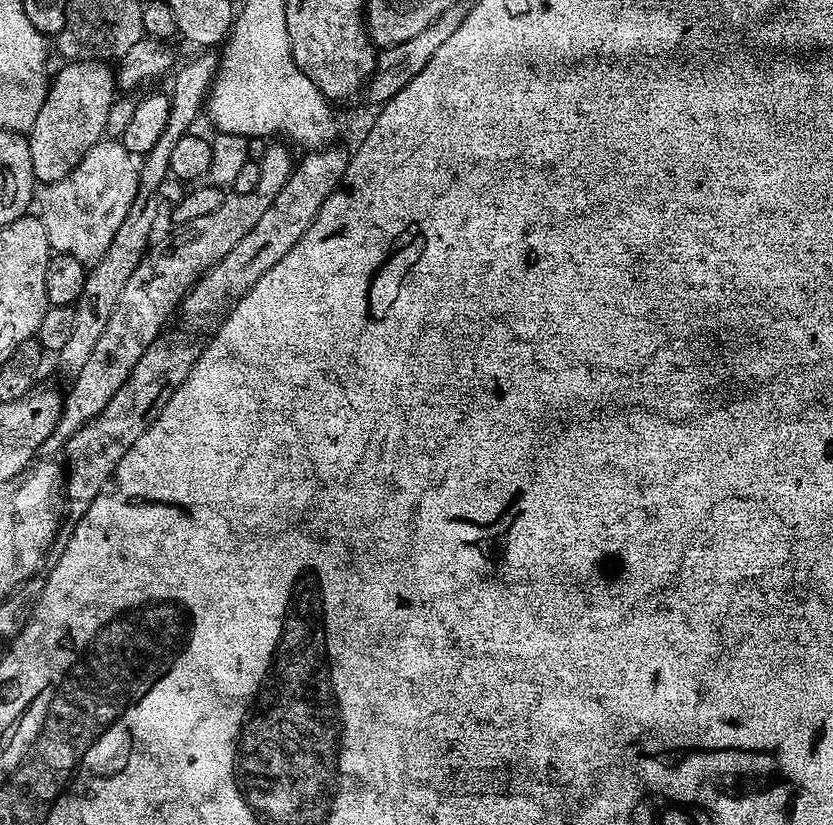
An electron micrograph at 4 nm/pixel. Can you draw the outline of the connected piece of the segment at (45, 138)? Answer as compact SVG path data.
M74 60L63 66L65 68L57 76L55 73L51 77L46 102L42 102L42 110L38 110L38 119L26 133L32 169L41 185L66 178L82 162L86 152L100 140L105 139L106 117L110 114L110 106L118 98L117 73L107 63L99 60Z

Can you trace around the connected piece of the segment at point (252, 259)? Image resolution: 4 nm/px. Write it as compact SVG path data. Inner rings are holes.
M329 146L327 148L317 148L305 151L304 157L299 157L298 163L293 167L290 178L282 190L270 202L270 210L258 218L258 226L222 258L209 269L208 272L197 281L195 285L185 295L178 307L178 316L189 324L187 327L211 329L221 318L227 316L229 310L278 262L278 258L286 255L286 250L306 234L308 227L314 222L318 210L334 194L334 190L342 182L342 178L348 169L349 149L340 148L341 146Z

